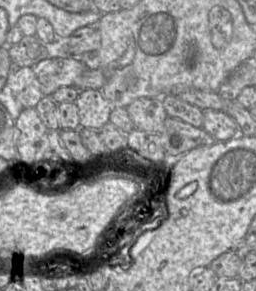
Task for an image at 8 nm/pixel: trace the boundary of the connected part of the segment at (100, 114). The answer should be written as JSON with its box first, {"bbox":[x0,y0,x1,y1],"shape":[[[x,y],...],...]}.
{"bbox":[75,89,113,130],"shape":[[[101,89],[81,90],[75,103],[79,109],[80,128],[100,130],[110,121],[113,108]]]}

